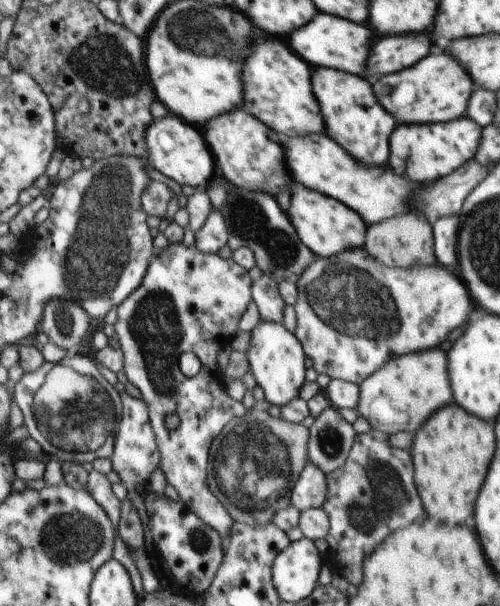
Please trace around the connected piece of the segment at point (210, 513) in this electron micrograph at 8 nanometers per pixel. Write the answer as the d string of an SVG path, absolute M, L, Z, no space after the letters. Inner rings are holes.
M171 243L150 260L148 271L140 287L133 291L118 306L118 320L114 329L124 357L124 373L132 385L142 393L142 400L148 405L150 425L156 435L160 451L160 469L166 475L166 481L178 491L178 495L196 517L208 523L222 537L224 550L230 545L230 529L233 519L225 506L212 491L210 470L210 447L214 438L220 435L229 423L242 417L247 409L242 402L236 401L224 391L223 373L218 368L216 357L227 345L231 345L238 331L240 318L244 315L250 301L253 300L251 287L253 280L233 258L223 259L218 254L202 253L196 246L186 247L182 243ZM193 351L201 361L198 374L186 377L178 367L182 353ZM178 415L180 425L174 431L166 429L166 416Z

